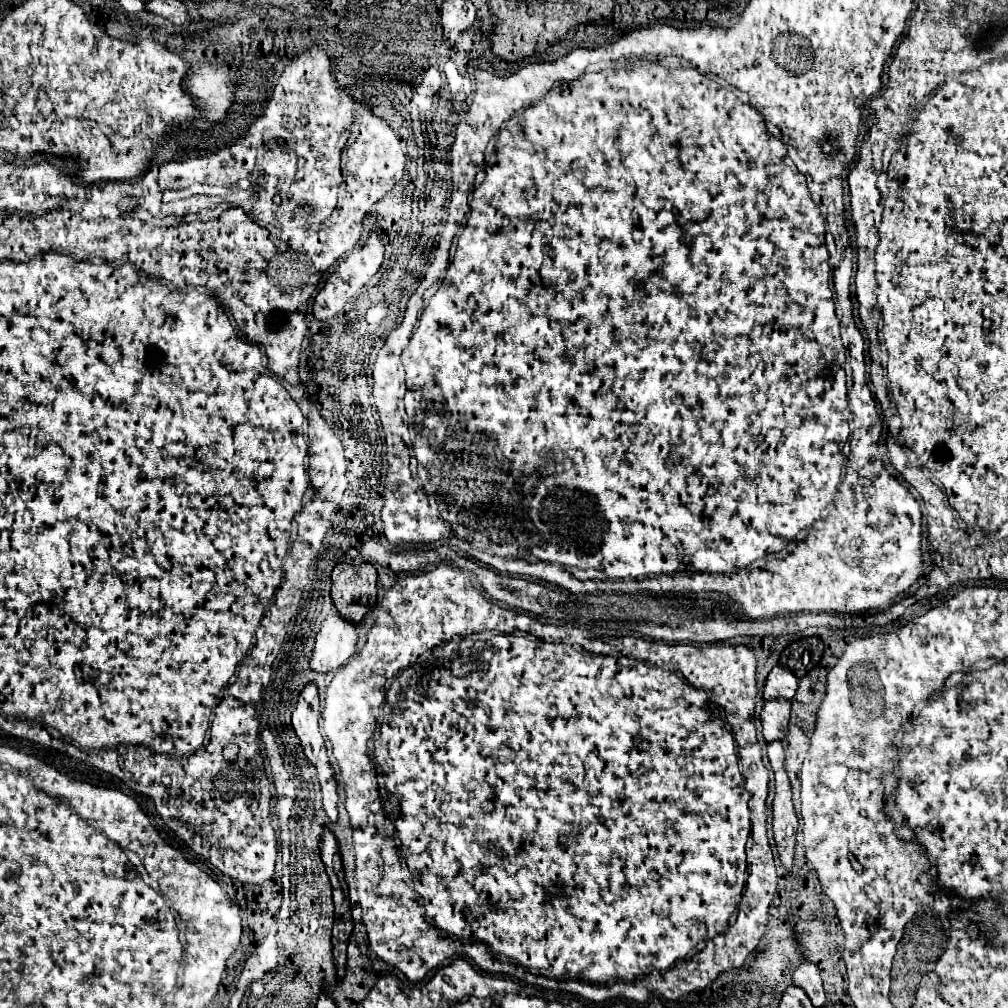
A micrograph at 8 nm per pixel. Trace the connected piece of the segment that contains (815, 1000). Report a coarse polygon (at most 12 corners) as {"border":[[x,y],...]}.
{"border":[[816,964],[794,970],[794,986],[802,988],[814,1006],[826,1004]]}

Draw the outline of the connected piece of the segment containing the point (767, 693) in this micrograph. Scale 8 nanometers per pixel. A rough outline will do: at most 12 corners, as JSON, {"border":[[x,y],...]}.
{"border":[[774,666],[764,684],[764,700],[792,700],[798,678]]}

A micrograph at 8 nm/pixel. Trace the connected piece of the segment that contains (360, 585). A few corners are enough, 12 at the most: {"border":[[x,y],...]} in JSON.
{"border":[[338,564],[330,598],[360,624],[376,604],[376,568]]}

